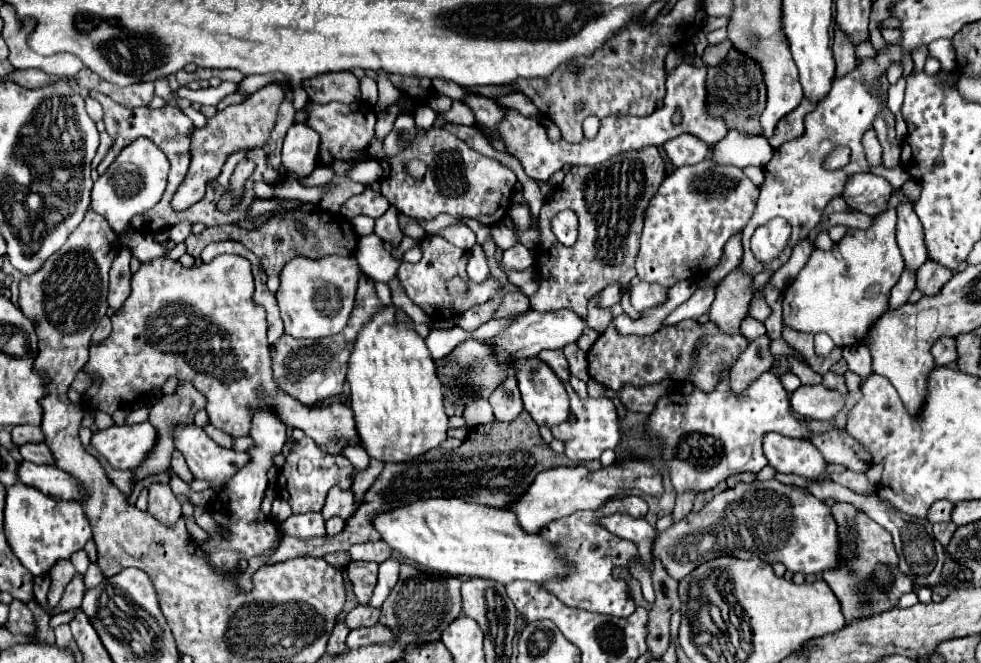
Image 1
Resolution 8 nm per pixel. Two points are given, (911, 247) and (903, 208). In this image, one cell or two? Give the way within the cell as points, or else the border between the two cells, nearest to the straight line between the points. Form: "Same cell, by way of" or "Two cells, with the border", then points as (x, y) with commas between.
Same cell, by way of (902, 225)

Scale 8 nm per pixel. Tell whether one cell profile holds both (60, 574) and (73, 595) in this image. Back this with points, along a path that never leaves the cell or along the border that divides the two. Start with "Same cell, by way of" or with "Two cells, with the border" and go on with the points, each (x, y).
Two cells, with the border (55, 606), (58, 606), (58, 603), (62, 598), (64, 589), (68, 586), (68, 583), (71, 581), (71, 578), (76, 573)

